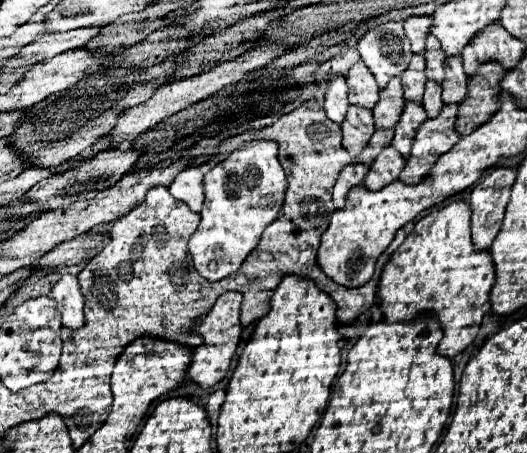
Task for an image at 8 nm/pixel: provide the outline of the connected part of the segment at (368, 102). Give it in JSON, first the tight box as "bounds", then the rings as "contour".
{"bounds":[347,62,379,110],"contour":[[[359,62],[349,70],[347,76],[349,86],[349,102],[367,110],[373,110],[379,100],[379,86],[375,84],[375,78],[371,76],[369,68]]]}

